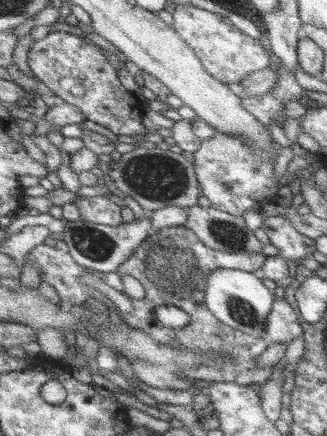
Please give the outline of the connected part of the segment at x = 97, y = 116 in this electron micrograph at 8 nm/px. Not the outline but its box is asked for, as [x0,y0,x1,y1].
[27,32,148,137]

